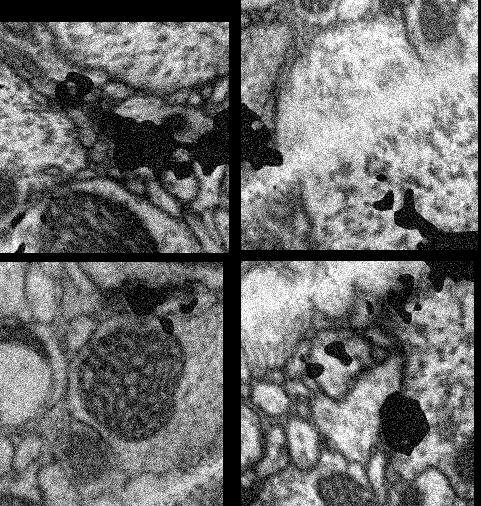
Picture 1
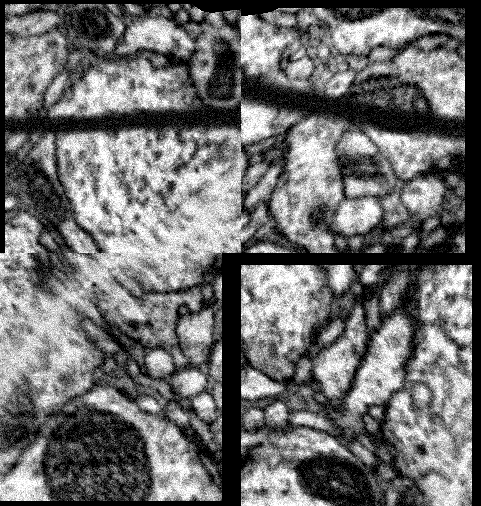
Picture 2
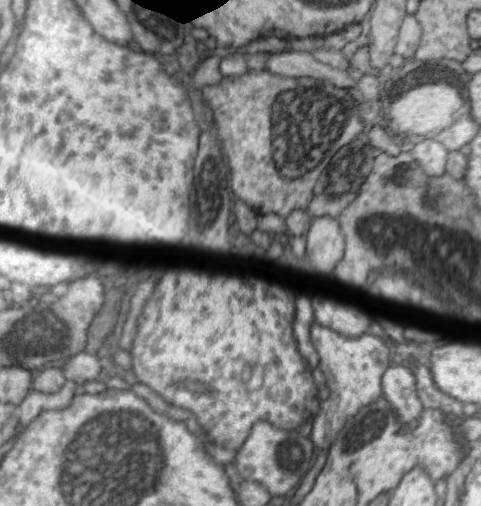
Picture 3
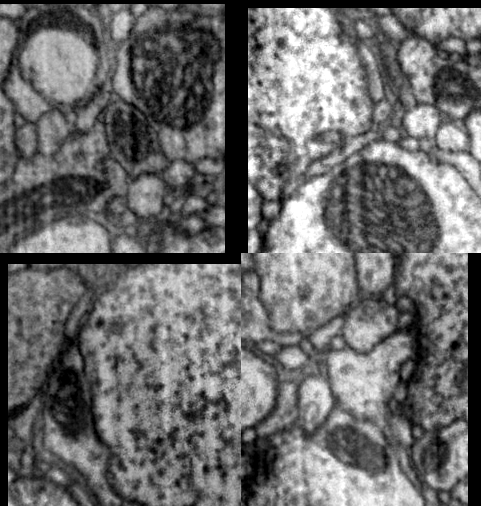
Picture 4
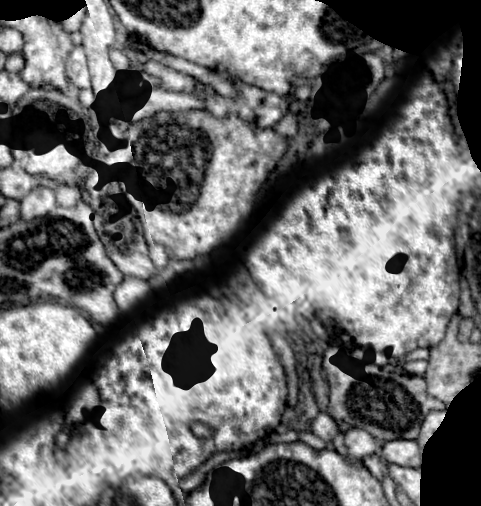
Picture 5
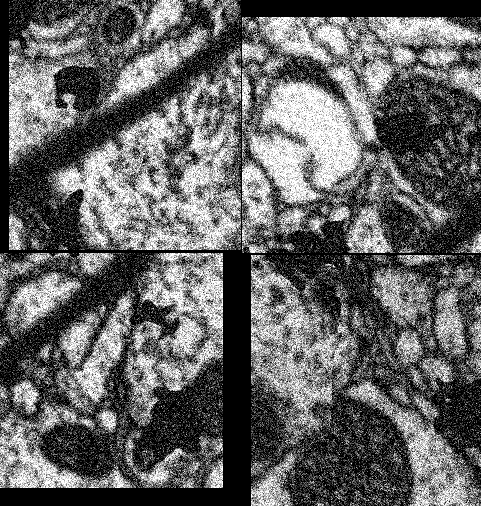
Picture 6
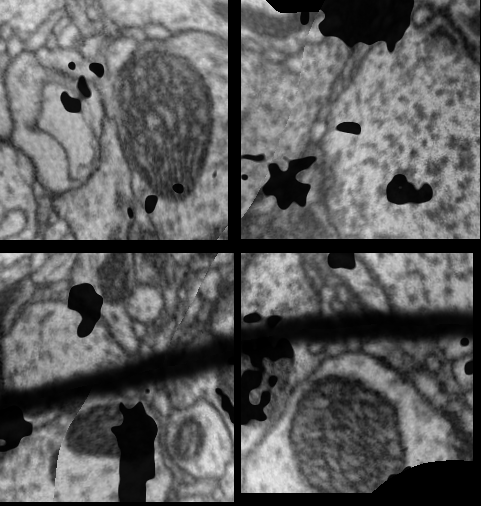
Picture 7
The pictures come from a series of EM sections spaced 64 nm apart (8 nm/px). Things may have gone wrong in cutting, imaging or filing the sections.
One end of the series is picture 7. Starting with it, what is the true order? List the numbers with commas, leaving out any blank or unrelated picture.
7, 2, 6, 1, 4, 3, 5

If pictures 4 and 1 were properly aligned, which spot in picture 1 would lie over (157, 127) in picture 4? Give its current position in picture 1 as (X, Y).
(112, 439)

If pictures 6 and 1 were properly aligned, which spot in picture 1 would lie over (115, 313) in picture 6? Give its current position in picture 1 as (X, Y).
(383, 361)

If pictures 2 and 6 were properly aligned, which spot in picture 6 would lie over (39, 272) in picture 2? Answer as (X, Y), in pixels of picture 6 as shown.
(318, 283)

